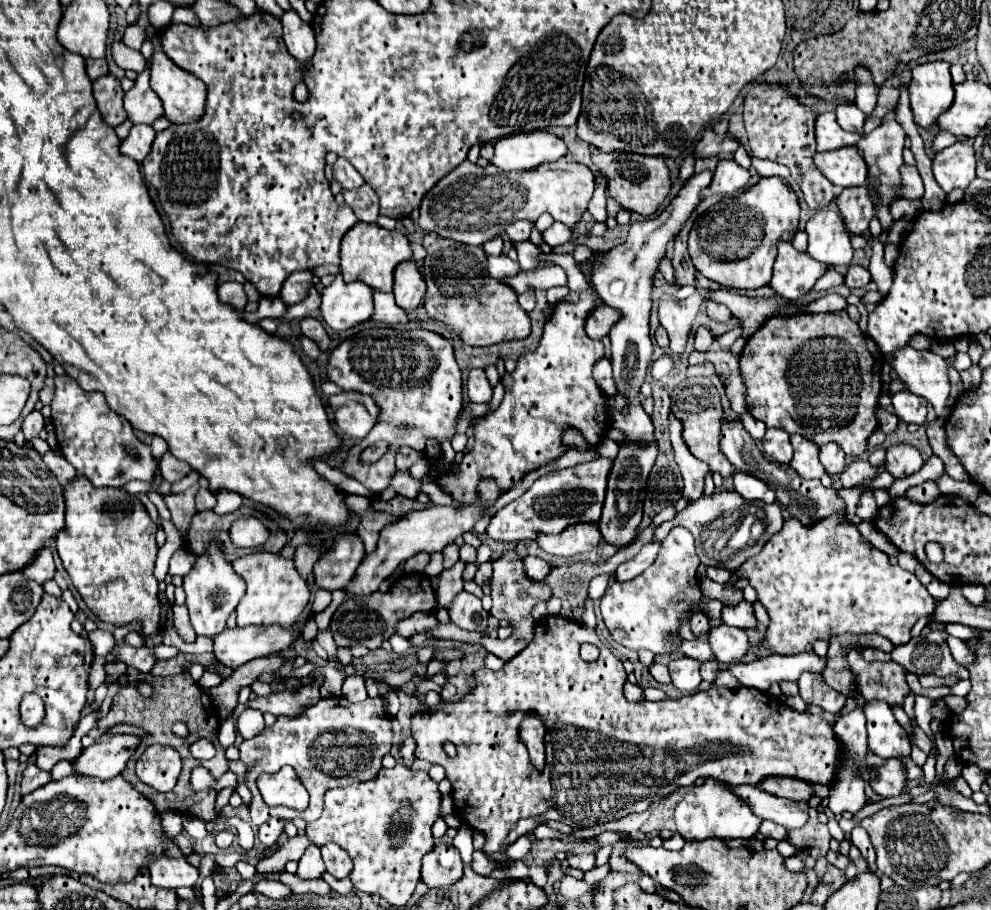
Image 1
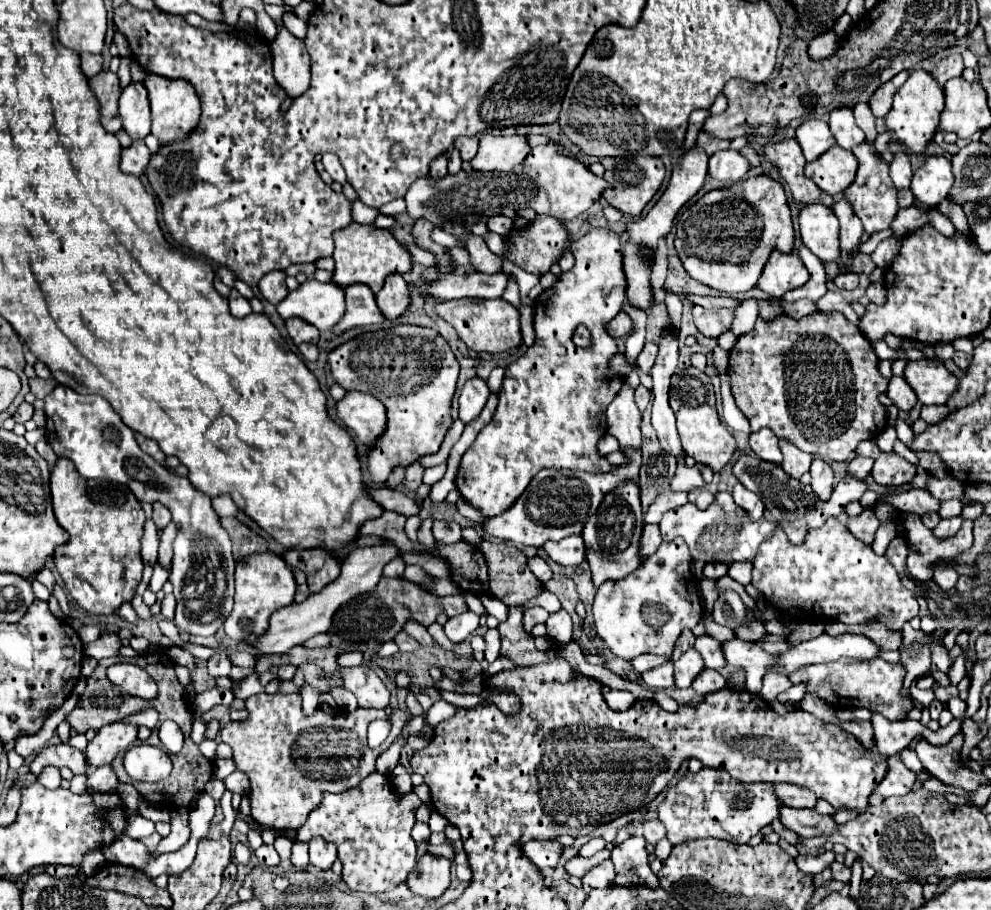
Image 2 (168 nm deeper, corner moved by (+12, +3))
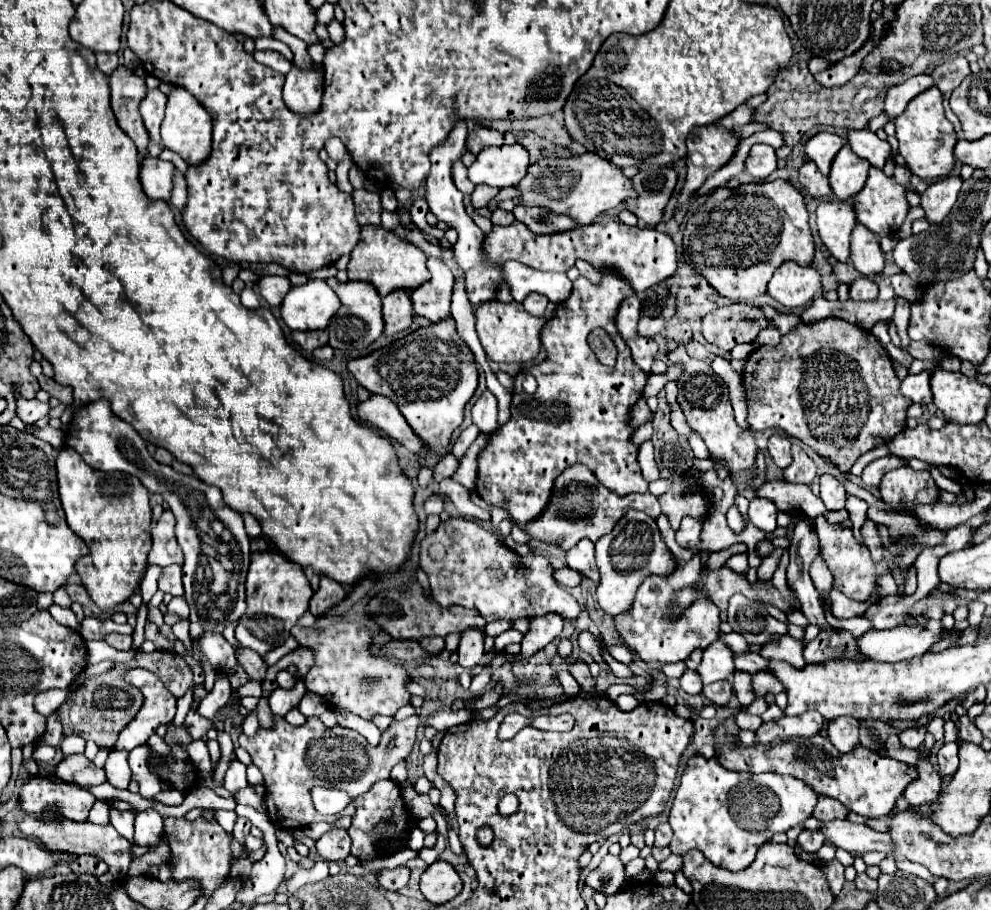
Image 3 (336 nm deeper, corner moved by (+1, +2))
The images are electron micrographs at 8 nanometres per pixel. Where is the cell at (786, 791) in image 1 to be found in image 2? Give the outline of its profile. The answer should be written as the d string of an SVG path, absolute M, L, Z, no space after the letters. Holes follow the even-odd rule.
M777 784L775 794L785 806L793 806L793 808L815 808L815 800L817 800L817 796L811 790L805 790L803 786Z

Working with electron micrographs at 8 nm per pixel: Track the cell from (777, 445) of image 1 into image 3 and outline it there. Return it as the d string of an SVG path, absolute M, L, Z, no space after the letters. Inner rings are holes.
M772 435L768 439L768 453L774 459L774 463L784 469L792 463L792 455L790 455L790 439L786 435Z

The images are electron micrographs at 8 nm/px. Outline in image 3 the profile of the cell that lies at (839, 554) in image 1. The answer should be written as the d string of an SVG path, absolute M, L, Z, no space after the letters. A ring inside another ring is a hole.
M822 515L818 517L818 537L820 537L824 561L834 575L834 589L842 591L846 597L854 601L866 601L876 591L876 577L890 571L886 561L874 563L868 549L856 543L850 527L840 525L840 523L828 523Z

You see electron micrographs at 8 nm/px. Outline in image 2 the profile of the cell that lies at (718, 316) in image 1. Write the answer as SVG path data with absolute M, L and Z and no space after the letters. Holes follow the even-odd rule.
M693 306L693 318L701 334L717 338L731 328L731 310L705 310L703 306Z

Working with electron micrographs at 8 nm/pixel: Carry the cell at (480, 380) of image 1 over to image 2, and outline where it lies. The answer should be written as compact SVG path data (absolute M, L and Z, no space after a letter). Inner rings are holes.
M479 376L469 378L459 396L459 418L465 424L475 420L479 416L481 408L485 406L487 396L489 396L489 388L487 388L485 380L481 380Z

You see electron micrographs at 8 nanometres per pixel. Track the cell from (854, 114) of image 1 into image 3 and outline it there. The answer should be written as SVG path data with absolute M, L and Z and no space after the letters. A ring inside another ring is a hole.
M860 129L860 131L848 131L848 145L852 147L852 151L870 161L872 167L884 167L892 149L888 145L888 141L878 139L872 131L868 129Z

